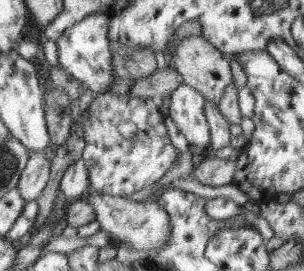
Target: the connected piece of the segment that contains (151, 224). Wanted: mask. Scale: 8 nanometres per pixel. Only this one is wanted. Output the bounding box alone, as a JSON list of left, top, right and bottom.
[84,190,170,251]

